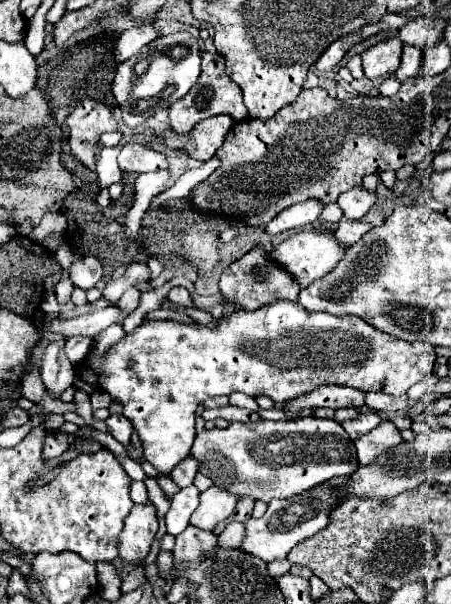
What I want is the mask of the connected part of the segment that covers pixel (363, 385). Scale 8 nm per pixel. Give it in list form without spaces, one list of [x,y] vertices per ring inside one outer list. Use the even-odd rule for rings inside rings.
[[[273,302],[273,304],[263,306],[259,310],[253,310],[253,312],[237,310],[237,312],[233,312],[233,316],[229,316],[225,320],[217,320],[217,324],[211,324],[211,326],[205,326],[205,324],[196,321],[193,324],[186,324],[179,322],[179,320],[145,320],[133,334],[127,334],[123,340],[119,340],[105,356],[95,358],[93,354],[89,354],[89,358],[83,364],[97,374],[99,388],[109,392],[109,396],[113,400],[117,400],[117,402],[121,402],[125,406],[125,418],[133,422],[135,432],[143,440],[145,460],[151,462],[161,474],[167,474],[167,472],[171,472],[175,468],[175,464],[179,464],[185,456],[189,456],[189,448],[191,448],[193,438],[195,438],[195,428],[193,428],[195,410],[197,410],[197,404],[201,404],[209,396],[229,396],[231,392],[243,392],[243,394],[247,394],[251,398],[257,398],[257,396],[265,394],[273,402],[285,404],[287,400],[293,400],[293,398],[297,398],[297,396],[301,396],[301,394],[305,394],[305,392],[309,392],[309,390],[313,390],[317,386],[323,386],[323,384],[351,386],[351,388],[357,388],[357,390],[363,390],[363,392],[385,392],[385,394],[391,394],[391,396],[403,396],[413,384],[421,382],[427,374],[433,372],[433,368],[435,368],[435,352],[427,342],[405,342],[405,340],[393,338],[391,334],[385,334],[385,332],[373,328],[371,324],[367,324],[365,320],[361,320],[357,316],[337,318],[337,316],[331,316],[331,314],[325,314],[325,312],[307,312],[301,304],[295,304],[295,302]]]

